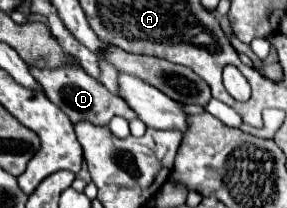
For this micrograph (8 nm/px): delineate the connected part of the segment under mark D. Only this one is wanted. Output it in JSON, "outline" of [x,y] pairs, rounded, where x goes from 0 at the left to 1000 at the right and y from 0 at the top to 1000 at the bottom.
{"outline":[[[220,317],[206,337],[136,337],[136,327],[101,327],[108,356],[122,356],[122,385],[150,413],[164,471],[199,500],[254,596],[268,587],[317,587],[338,606],[373,606],[394,558],[422,558],[436,577],[470,577],[477,548],[429,490],[429,471],[387,452],[352,394],[317,375],[282,337],[282,317]]]}

